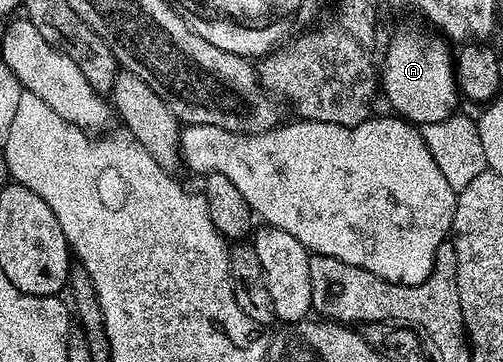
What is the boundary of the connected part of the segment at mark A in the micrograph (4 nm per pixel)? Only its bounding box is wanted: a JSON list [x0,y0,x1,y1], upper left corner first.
[379,29,459,126]

